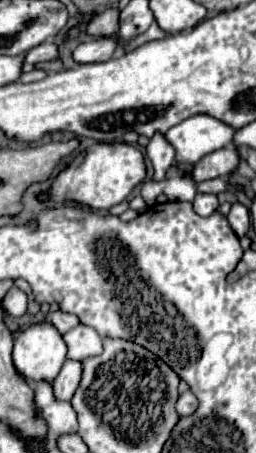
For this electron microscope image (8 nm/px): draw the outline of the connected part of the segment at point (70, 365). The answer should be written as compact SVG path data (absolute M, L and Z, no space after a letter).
M66 360L60 374L56 376L56 380L52 382L54 388L54 398L56 400L70 400L80 384L82 378L82 366L80 362L74 360Z

